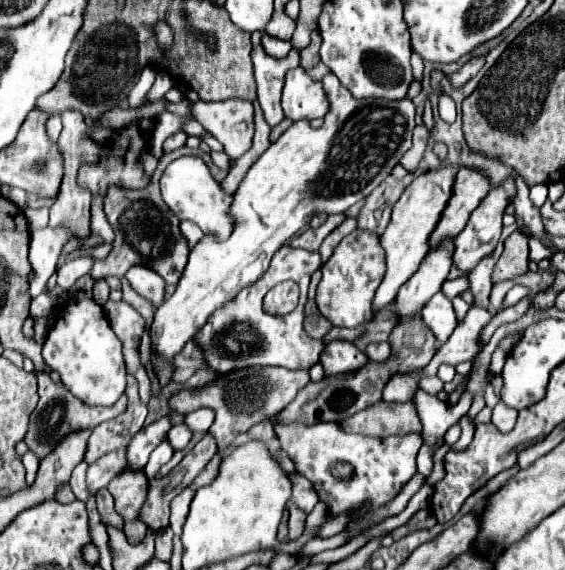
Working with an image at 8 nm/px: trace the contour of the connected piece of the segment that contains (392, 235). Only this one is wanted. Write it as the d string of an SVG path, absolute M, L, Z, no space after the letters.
M441 168L441 170L429 170L421 176L417 176L403 192L403 196L397 200L397 204L393 206L393 216L391 222L387 226L387 230L381 234L379 242L381 248L385 250L385 276L375 292L373 298L373 310L379 312L381 308L385 308L389 302L393 302L393 298L397 296L397 290L411 278L411 274L417 272L419 264L423 262L427 250L429 250L429 234L433 232L445 202L451 198L451 188L453 188L453 180L455 180L457 170L453 168Z

